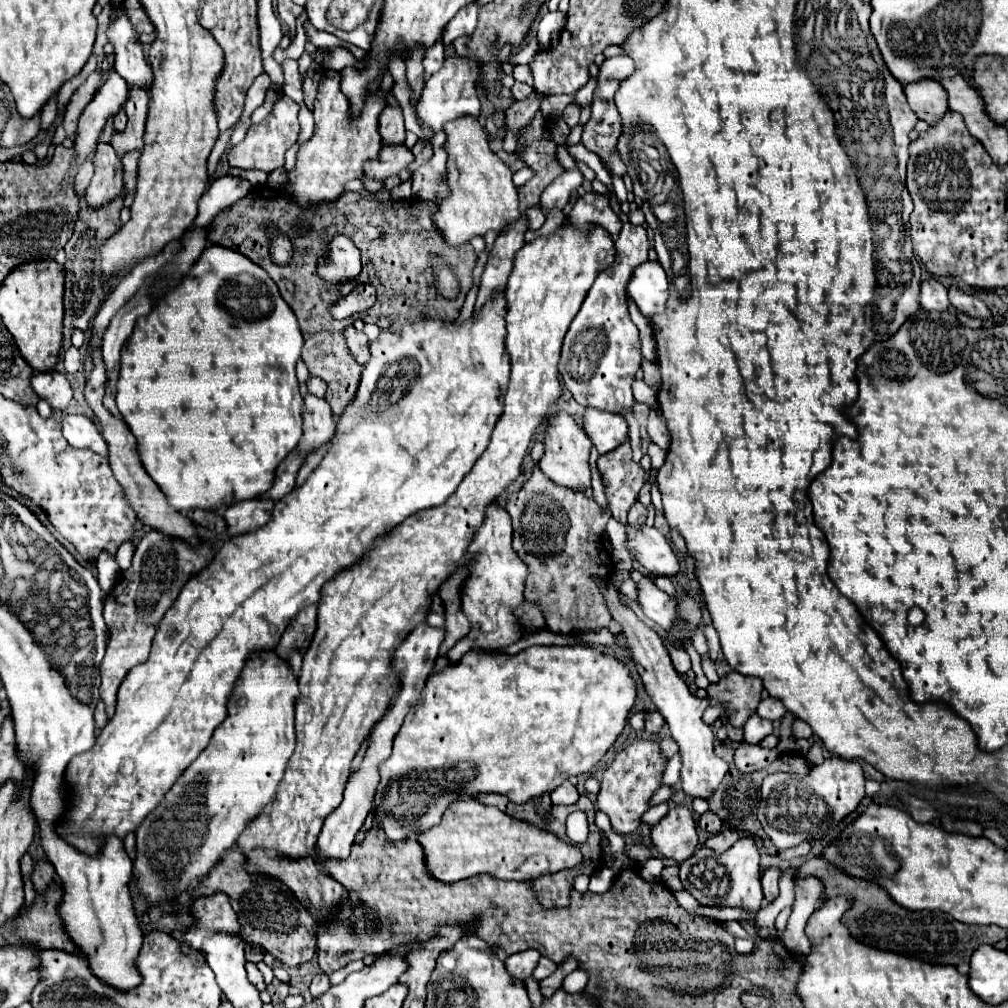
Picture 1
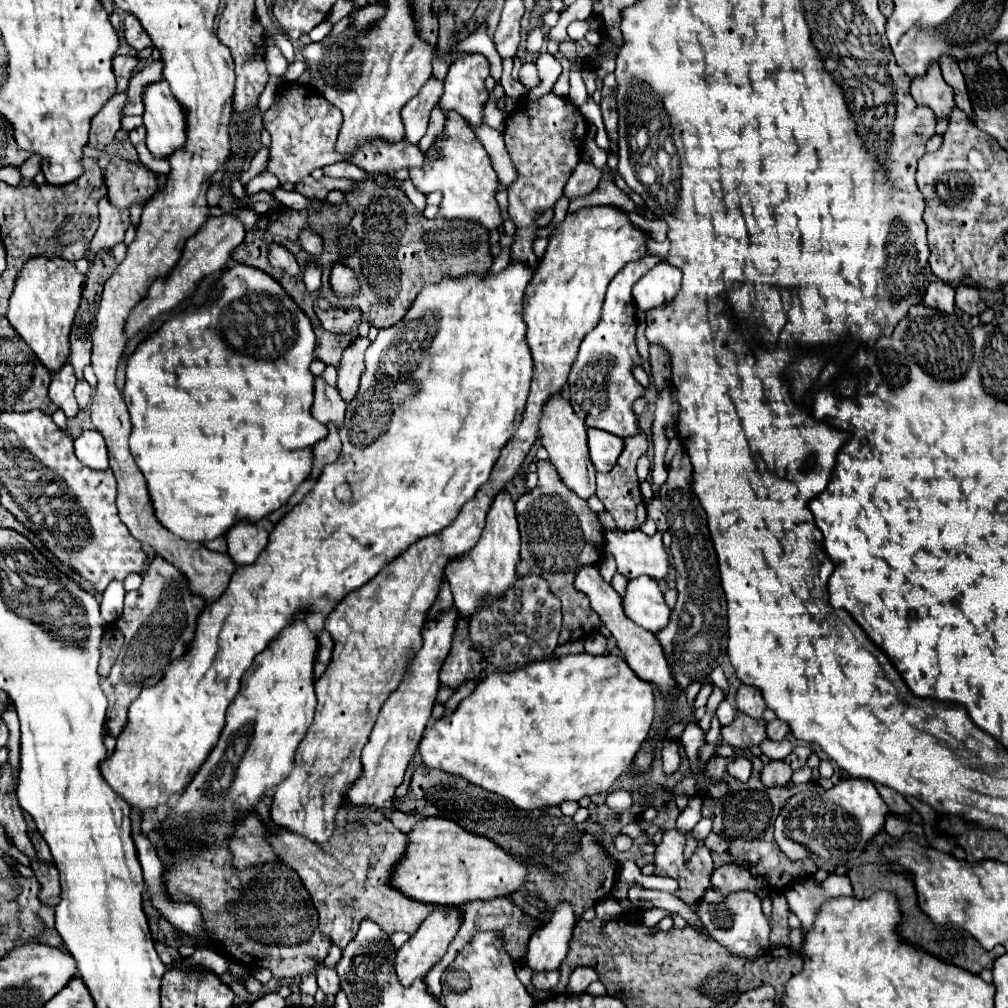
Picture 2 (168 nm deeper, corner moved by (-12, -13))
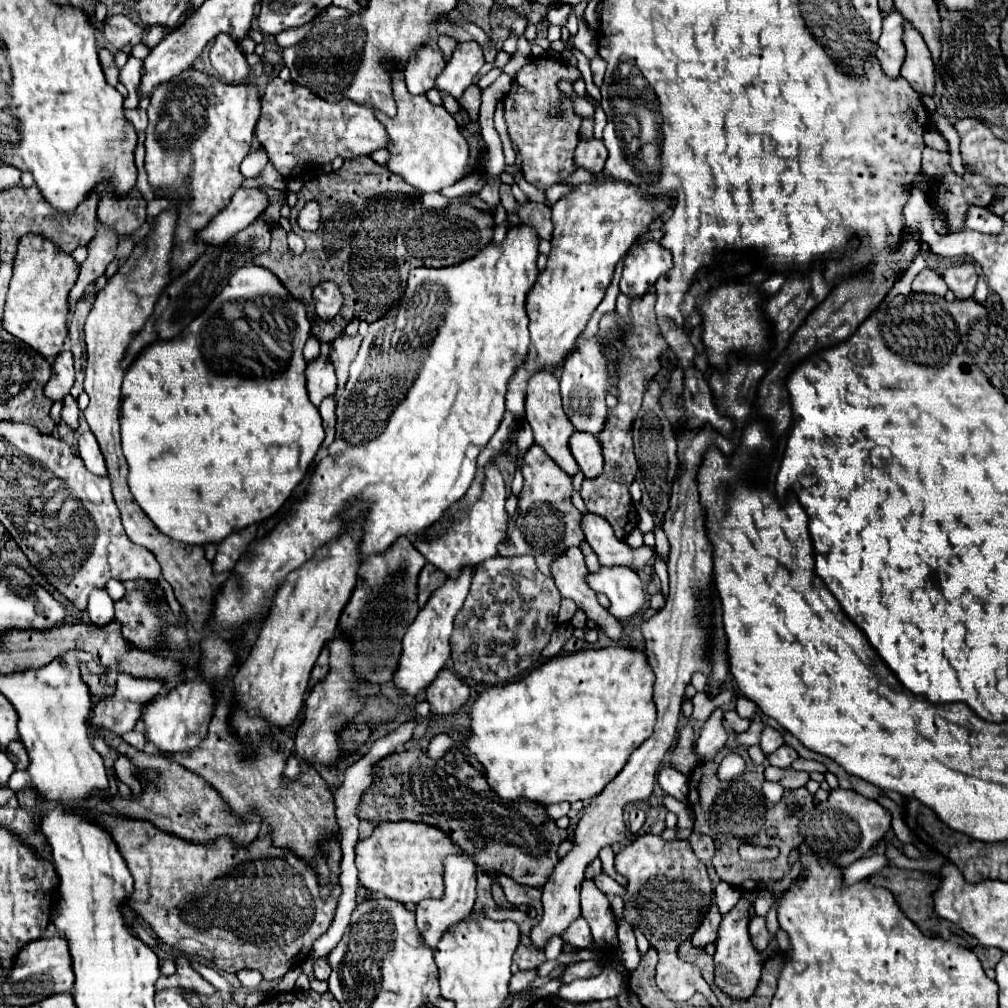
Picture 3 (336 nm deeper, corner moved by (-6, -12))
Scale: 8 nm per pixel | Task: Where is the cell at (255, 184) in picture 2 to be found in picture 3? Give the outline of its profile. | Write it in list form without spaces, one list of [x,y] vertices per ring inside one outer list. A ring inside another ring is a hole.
[[[257,149],[257,151],[249,153],[249,155],[243,159],[243,163],[241,163],[241,173],[243,173],[245,177],[257,177],[257,175],[261,175],[261,171],[265,169],[265,165],[267,165],[267,155]]]

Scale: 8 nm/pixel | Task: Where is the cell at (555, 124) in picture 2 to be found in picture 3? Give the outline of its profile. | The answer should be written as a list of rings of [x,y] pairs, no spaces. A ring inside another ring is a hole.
[[[551,57],[531,59],[519,71],[519,75],[515,75],[513,87],[503,99],[505,123],[509,127],[511,141],[521,151],[521,169],[525,173],[525,179],[543,191],[553,183],[563,183],[577,169],[573,163],[573,151],[579,143],[581,117],[573,113],[571,101],[557,91],[559,79],[575,81],[577,77],[579,71],[575,67],[567,67],[565,63]]]

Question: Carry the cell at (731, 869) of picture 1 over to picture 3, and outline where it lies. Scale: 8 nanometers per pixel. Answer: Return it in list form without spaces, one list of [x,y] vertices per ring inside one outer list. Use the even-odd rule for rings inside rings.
[[[741,897],[739,903],[721,919],[721,925],[717,929],[717,941],[715,941],[715,983],[731,997],[749,997],[761,977],[761,965],[763,965],[763,955],[753,947],[751,937],[749,937],[749,907],[751,903]]]

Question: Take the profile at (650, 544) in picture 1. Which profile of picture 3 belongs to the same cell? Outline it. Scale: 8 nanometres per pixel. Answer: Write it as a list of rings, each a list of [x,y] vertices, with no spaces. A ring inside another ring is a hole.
[[[593,513],[583,517],[583,531],[585,541],[597,553],[601,565],[605,567],[631,567],[641,571],[653,557],[653,547],[643,545],[639,549],[629,547],[623,539],[617,539],[611,525]]]

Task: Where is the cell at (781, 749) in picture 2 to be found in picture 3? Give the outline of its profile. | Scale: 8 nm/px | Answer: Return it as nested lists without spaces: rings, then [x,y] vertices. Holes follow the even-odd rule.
[[[783,743],[783,745],[781,745],[777,751],[773,751],[767,759],[769,759],[769,763],[775,765],[775,767],[787,767],[787,765],[791,765],[797,757],[799,757],[797,751],[795,751],[793,747],[789,747],[789,745]]]

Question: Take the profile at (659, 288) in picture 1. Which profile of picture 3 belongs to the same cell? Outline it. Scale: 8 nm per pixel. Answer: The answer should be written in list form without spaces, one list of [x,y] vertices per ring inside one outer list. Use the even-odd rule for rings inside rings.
[[[649,241],[645,245],[633,247],[625,259],[621,293],[627,297],[643,297],[653,289],[657,279],[671,269],[671,253],[665,251],[659,243]]]

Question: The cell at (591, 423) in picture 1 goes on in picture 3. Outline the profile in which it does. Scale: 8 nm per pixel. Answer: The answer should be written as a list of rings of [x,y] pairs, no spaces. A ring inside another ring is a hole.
[[[575,431],[569,439],[569,447],[585,477],[593,479],[603,471],[603,451],[595,435]]]

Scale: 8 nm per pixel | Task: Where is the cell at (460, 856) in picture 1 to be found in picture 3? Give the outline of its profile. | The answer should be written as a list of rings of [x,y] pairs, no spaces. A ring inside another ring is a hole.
[[[397,821],[397,823],[381,823],[373,831],[371,837],[359,839],[355,847],[355,865],[359,869],[359,881],[363,887],[367,887],[373,893],[381,893],[387,899],[399,901],[399,903],[419,903],[427,897],[443,897],[443,871],[445,871],[445,857],[447,855],[459,855],[461,849],[437,827],[425,825],[425,823],[413,823],[413,821]]]

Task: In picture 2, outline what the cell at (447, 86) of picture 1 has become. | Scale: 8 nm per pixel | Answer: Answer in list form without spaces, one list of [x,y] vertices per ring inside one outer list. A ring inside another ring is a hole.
[[[459,54],[445,76],[445,88],[439,100],[441,110],[455,110],[469,124],[481,124],[483,104],[489,98],[485,90],[487,76],[489,62],[483,54]]]

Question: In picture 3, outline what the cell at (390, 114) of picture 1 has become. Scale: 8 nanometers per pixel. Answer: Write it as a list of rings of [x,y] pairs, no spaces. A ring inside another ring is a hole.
[[[421,47],[419,53],[411,57],[411,65],[405,67],[405,83],[411,95],[425,95],[429,89],[435,87],[437,75],[443,71],[445,59],[439,51],[427,47]]]

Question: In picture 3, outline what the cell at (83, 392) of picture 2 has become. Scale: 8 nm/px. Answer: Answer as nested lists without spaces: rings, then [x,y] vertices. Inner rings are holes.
[[[67,395],[63,399],[63,411],[61,411],[61,417],[63,421],[71,427],[71,429],[77,429],[79,427],[79,407],[77,407],[77,399]]]

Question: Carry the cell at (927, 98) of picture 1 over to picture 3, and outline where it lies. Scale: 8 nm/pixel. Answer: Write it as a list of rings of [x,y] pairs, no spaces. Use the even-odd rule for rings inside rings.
[[[907,23],[903,43],[907,57],[901,67],[901,75],[911,83],[911,87],[915,87],[919,95],[931,97],[935,93],[935,67],[923,37],[911,27],[911,23]]]

